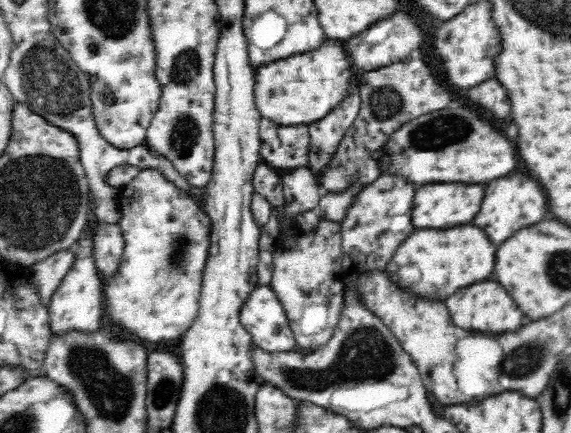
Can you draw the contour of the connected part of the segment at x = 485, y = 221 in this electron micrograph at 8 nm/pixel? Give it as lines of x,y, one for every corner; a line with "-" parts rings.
513,173
497,181
491,181
487,185
487,193
485,193
485,199
475,223
491,237
491,241
503,243
505,239
513,237
519,229
539,223
545,215
547,215
547,195
539,187
539,183
525,175

